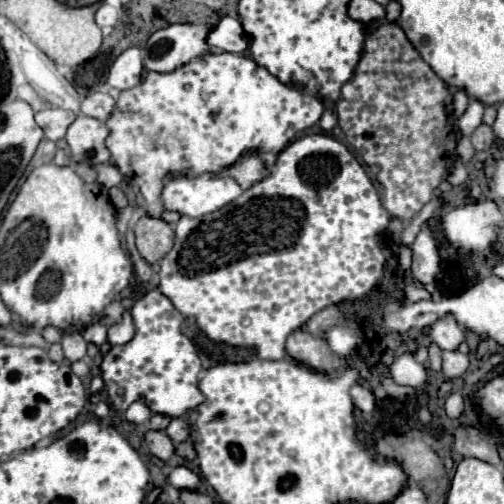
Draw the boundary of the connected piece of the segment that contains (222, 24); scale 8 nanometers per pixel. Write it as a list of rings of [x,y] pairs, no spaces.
[[[222,16],[218,24],[212,26],[212,30],[206,36],[206,42],[212,48],[220,48],[226,52],[244,52],[248,48],[242,24],[232,16]]]

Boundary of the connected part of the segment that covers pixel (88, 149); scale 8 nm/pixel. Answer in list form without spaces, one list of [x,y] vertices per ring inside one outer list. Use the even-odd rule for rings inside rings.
[[[76,116],[66,132],[66,142],[70,152],[78,162],[88,162],[92,166],[110,162],[110,152],[106,148],[106,138],[110,130],[102,120],[90,116]]]

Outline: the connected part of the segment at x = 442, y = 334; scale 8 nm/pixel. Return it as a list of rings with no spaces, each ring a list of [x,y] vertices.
[[[446,316],[442,320],[436,320],[430,326],[428,332],[430,340],[440,348],[440,350],[456,350],[460,346],[460,342],[466,340],[464,330],[456,324],[454,316]]]

